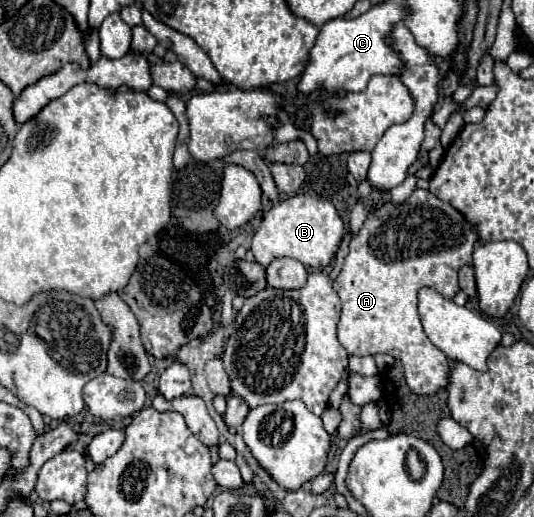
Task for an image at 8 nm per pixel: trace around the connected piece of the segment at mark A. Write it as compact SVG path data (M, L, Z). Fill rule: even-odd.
M419 189L401 205L385 203L377 211L369 213L361 227L361 233L351 239L349 255L345 257L343 269L333 283L333 289L337 291L343 305L337 325L339 343L347 349L349 355L389 353L391 357L397 357L403 363L407 385L419 395L433 395L439 387L445 387L449 359L429 341L429 337L421 329L421 321L417 315L417 291L421 287L433 287L443 297L453 299L453 295L459 291L457 269L471 263L475 245L477 235L473 233L465 217L455 211L447 201L437 199L429 191Z

